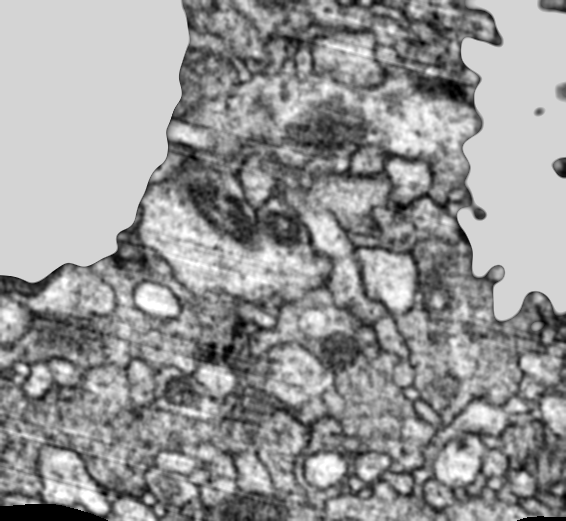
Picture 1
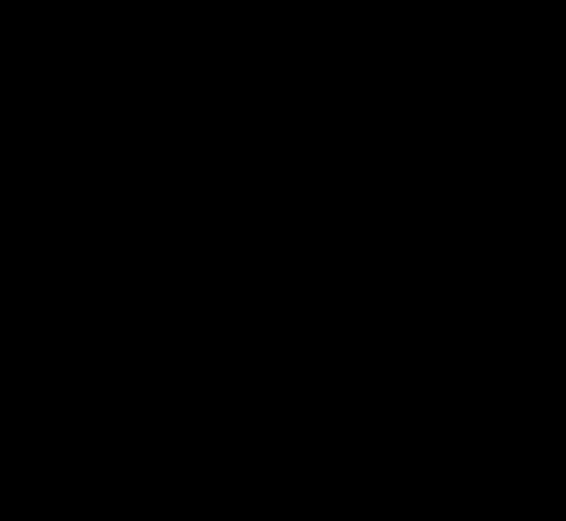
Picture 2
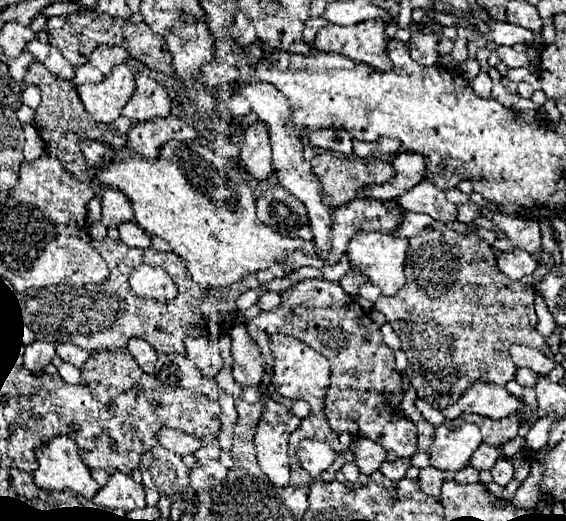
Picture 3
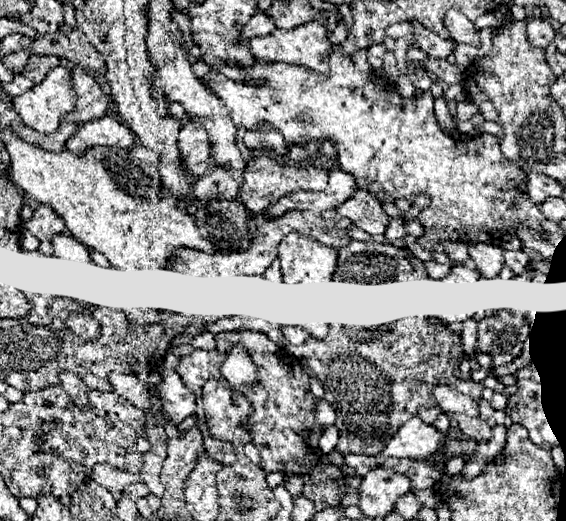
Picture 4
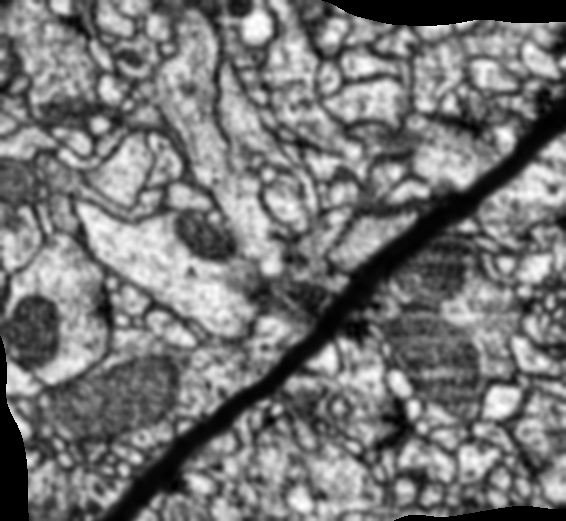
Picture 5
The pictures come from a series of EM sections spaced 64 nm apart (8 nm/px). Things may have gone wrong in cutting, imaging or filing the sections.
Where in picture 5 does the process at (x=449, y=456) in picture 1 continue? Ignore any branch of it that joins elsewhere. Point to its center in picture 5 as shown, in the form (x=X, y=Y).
(x=475, y=459)

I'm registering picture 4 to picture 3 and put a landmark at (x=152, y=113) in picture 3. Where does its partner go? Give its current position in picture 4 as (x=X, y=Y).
(x=86, y=122)

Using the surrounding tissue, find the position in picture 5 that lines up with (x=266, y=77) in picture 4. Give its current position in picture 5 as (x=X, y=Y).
(x=342, y=137)

